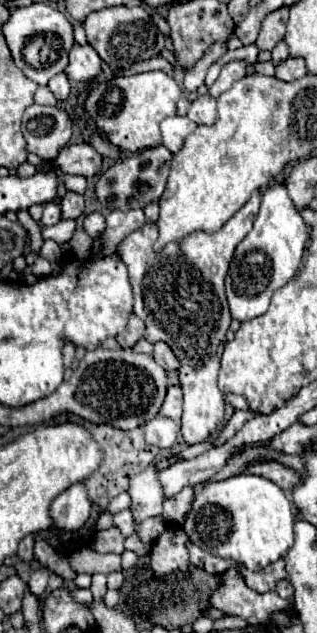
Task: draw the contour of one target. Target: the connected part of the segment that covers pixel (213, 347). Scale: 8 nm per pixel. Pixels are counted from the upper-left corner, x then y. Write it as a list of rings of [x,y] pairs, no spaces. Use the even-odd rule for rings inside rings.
[[[253,192],[249,202],[225,222],[217,232],[193,232],[191,236],[169,242],[161,252],[153,250],[157,240],[155,222],[145,222],[139,230],[125,236],[117,246],[117,256],[125,262],[131,288],[133,288],[133,312],[145,322],[143,338],[149,342],[165,342],[179,358],[179,382],[185,394],[181,434],[183,440],[199,444],[221,432],[225,426],[225,396],[217,388],[219,344],[225,344],[225,334],[231,324],[231,314],[225,298],[223,280],[227,276],[233,252],[237,244],[247,236],[259,210],[261,192]]]

